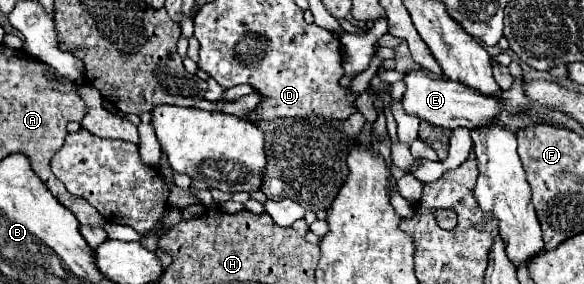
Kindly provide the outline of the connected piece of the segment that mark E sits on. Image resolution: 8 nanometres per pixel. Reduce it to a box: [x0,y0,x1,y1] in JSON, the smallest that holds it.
[401,62,529,130]

